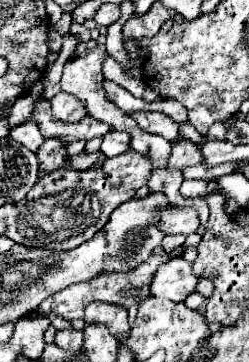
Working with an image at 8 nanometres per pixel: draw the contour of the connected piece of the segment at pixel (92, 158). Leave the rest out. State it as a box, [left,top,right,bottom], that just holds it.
[66,151,102,171]

